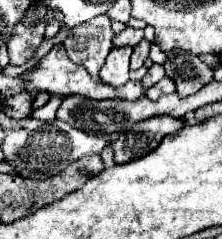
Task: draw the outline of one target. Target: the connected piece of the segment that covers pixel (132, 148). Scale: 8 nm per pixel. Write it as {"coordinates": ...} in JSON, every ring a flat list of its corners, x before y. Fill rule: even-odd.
{"coordinates":[[157,115,141,123,135,123,133,129,129,129,117,141,111,143,111,147,115,149,115,161,129,163,135,159,135,155,149,155,165,135,171,135,181,127,183,119,175,119,171,115]]}

